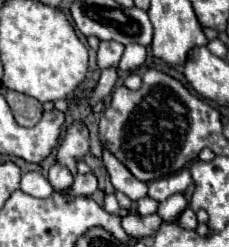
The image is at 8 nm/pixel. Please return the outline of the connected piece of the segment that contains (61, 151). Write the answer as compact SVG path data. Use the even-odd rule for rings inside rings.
M76 122L66 130L66 136L58 146L58 162L76 174L76 162L84 154L88 154L88 130L82 122Z

